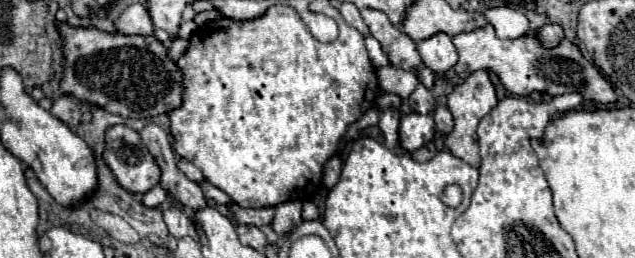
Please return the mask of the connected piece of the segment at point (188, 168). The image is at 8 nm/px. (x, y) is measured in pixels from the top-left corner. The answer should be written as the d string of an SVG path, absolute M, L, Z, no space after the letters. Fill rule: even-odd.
M181 159L181 161L179 161L179 169L187 175L187 179L191 179L191 181L193 181L193 183L197 183L197 185L201 185L201 183L205 181L203 173L201 173L193 163L189 163L187 159Z

